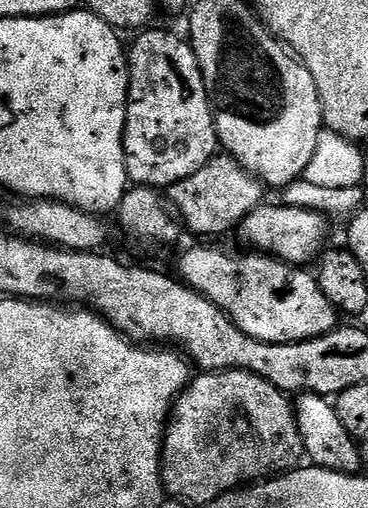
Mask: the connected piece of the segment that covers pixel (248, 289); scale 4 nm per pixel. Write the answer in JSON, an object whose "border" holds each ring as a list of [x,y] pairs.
{"border":[[[198,244],[182,254],[178,262],[177,277],[198,294],[202,294],[212,304],[216,304],[234,321],[248,336],[261,342],[272,344],[288,344],[289,342],[307,342],[330,334],[339,325],[339,311],[324,296],[317,277],[309,274],[309,269],[301,266],[291,266],[289,262],[280,262],[277,258],[258,252],[246,254],[229,254],[226,250],[214,246],[218,244]]]}

